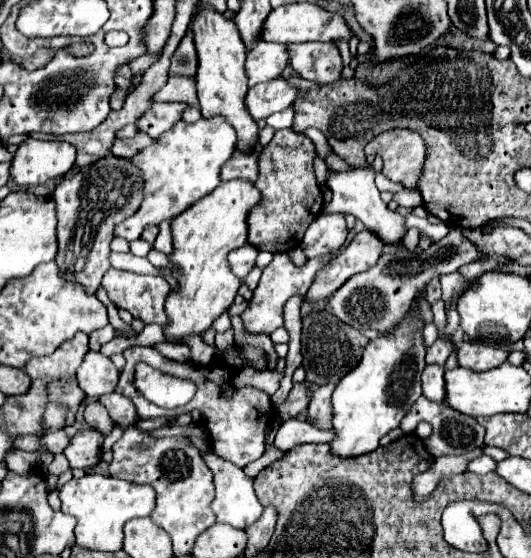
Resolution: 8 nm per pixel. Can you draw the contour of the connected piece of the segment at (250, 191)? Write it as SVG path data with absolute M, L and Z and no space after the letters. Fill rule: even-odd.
M244 180L222 182L216 192L200 198L186 212L182 212L176 220L170 222L174 236L174 250L168 256L170 268L180 272L178 288L170 290L164 302L164 310L168 316L168 324L164 328L164 336L178 344L182 338L192 334L202 334L212 328L214 320L224 314L242 284L236 278L226 262L226 252L242 246L248 240L246 216L252 206L260 202L260 192L254 184Z

